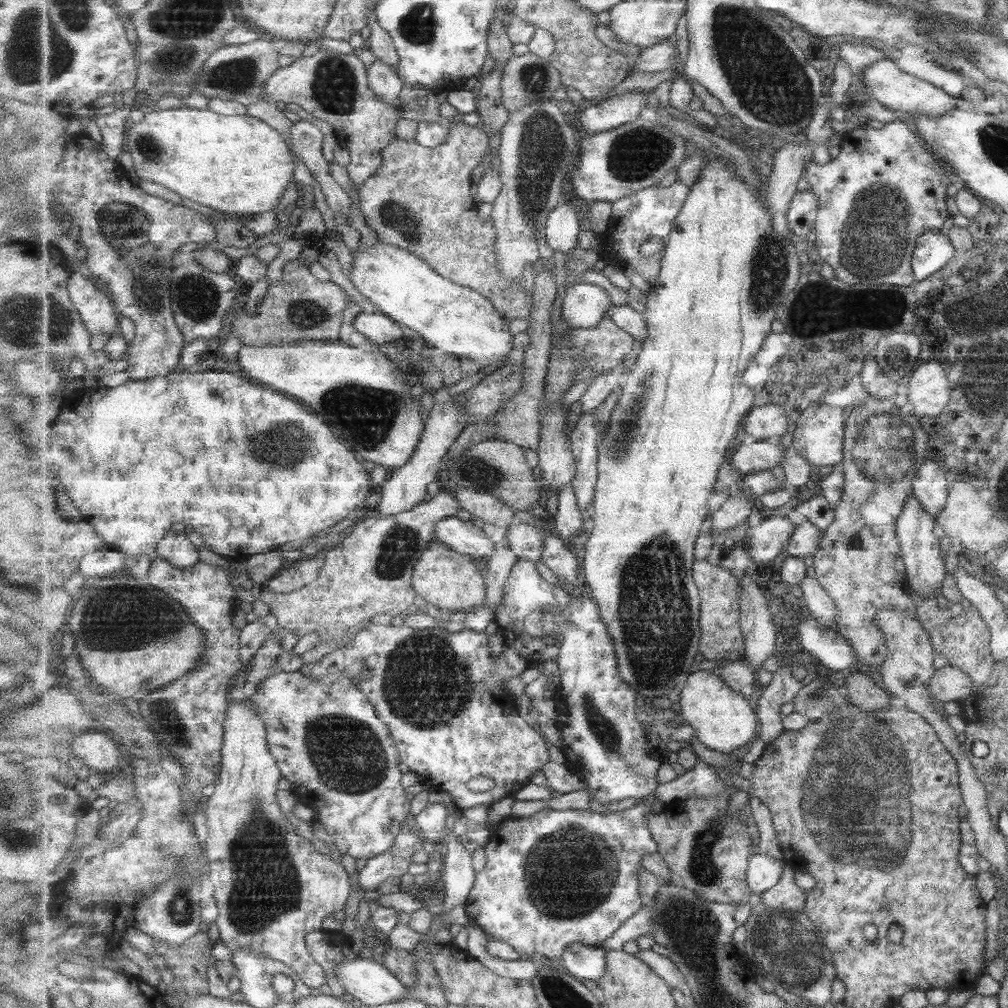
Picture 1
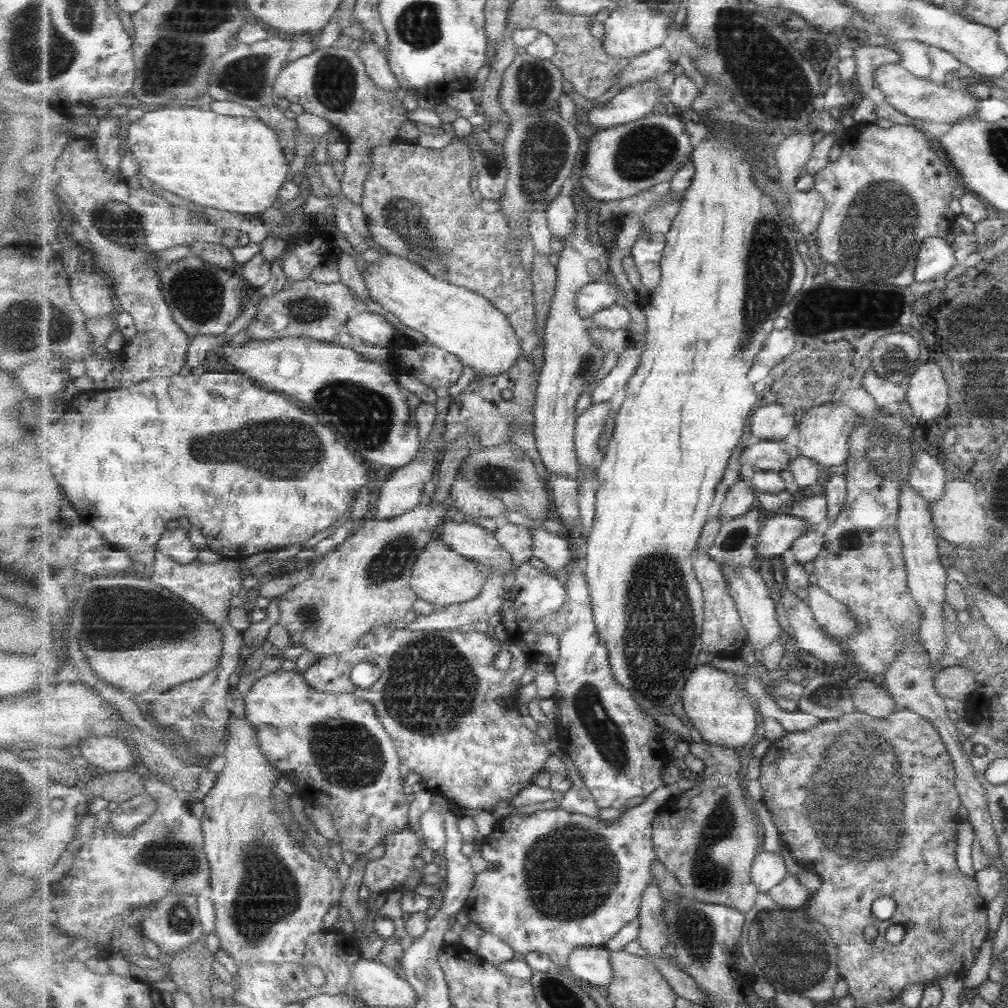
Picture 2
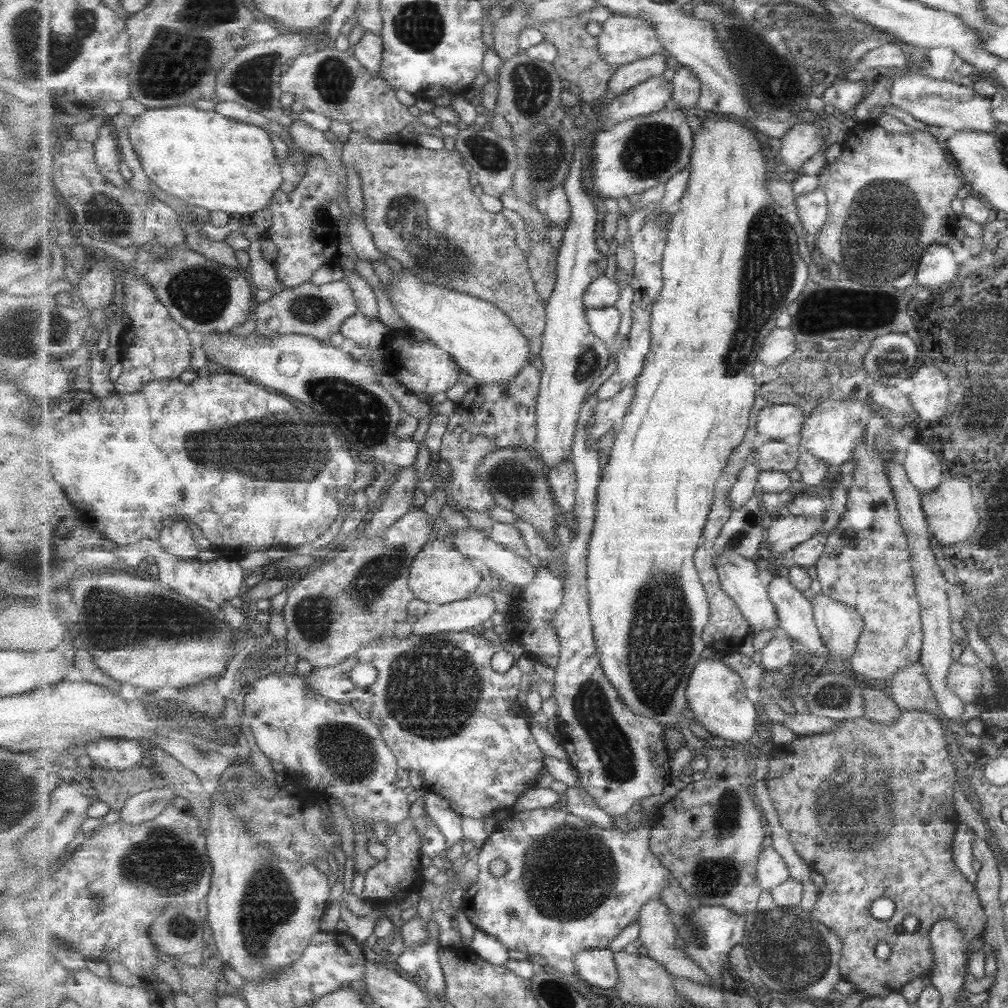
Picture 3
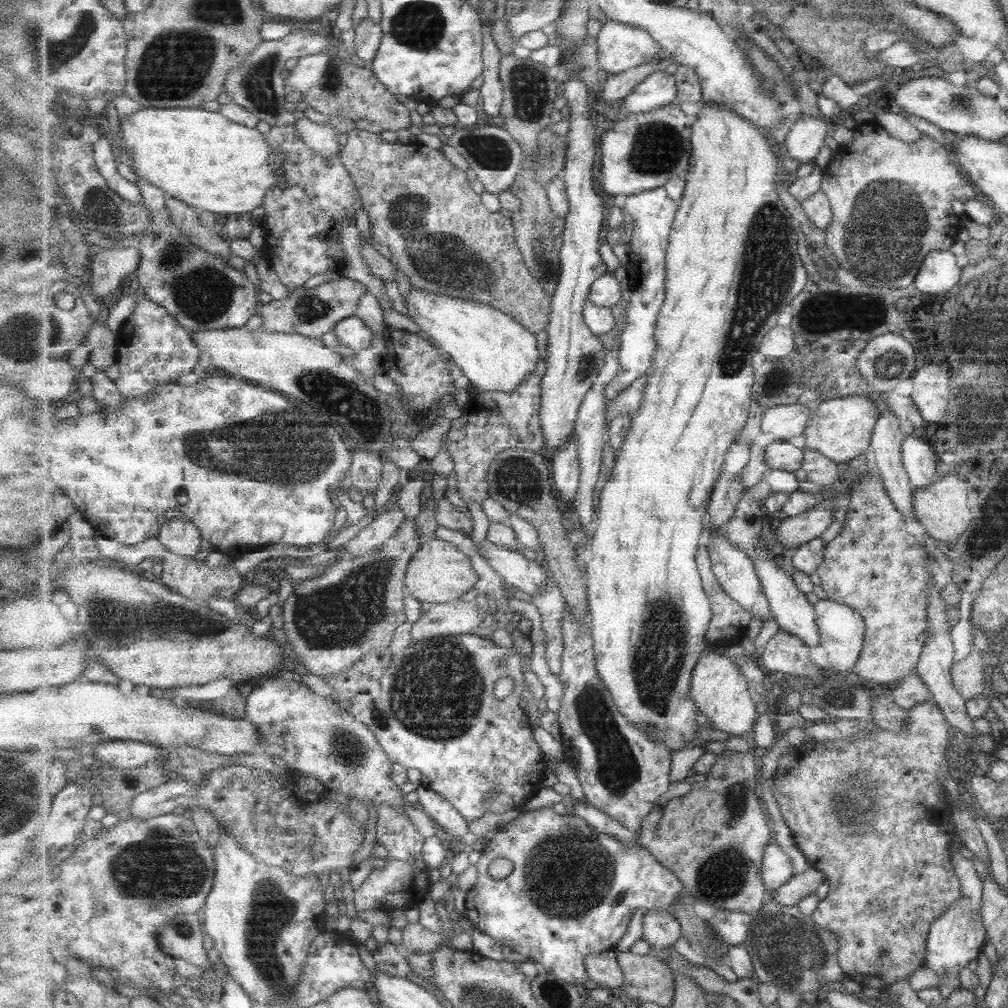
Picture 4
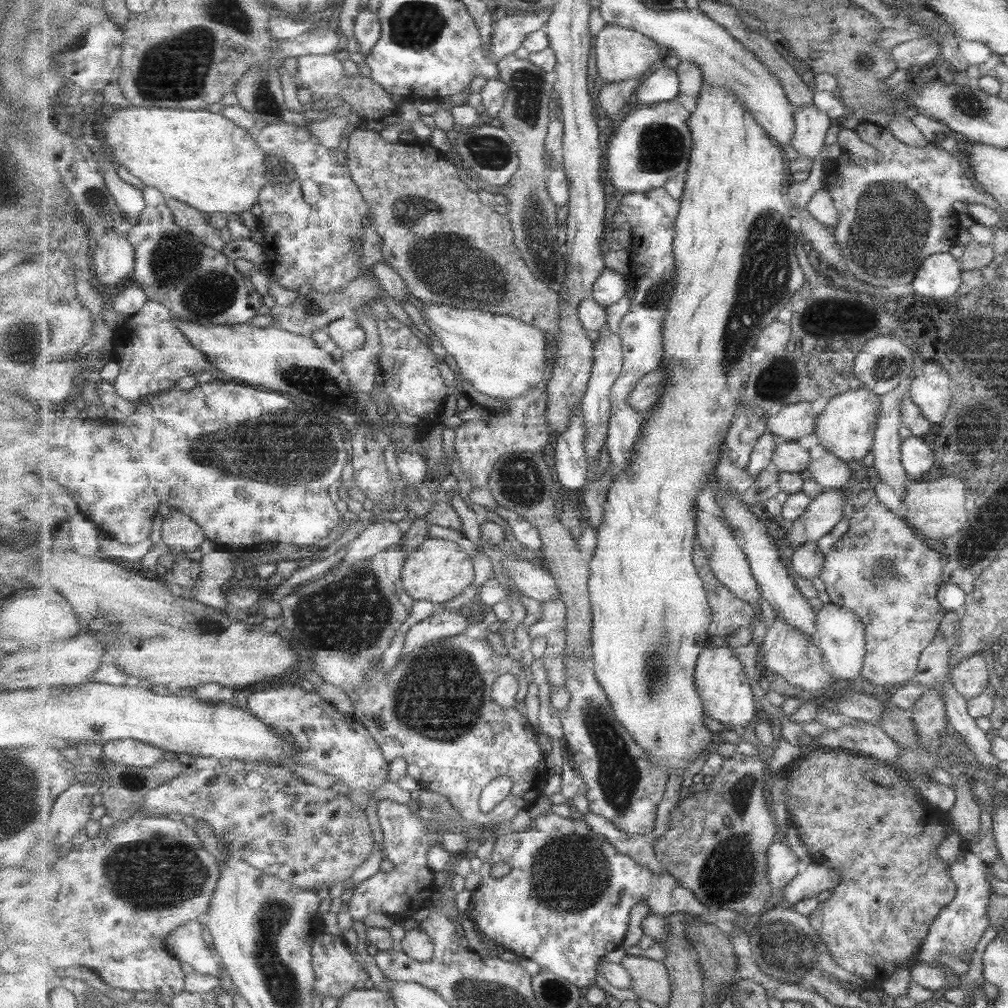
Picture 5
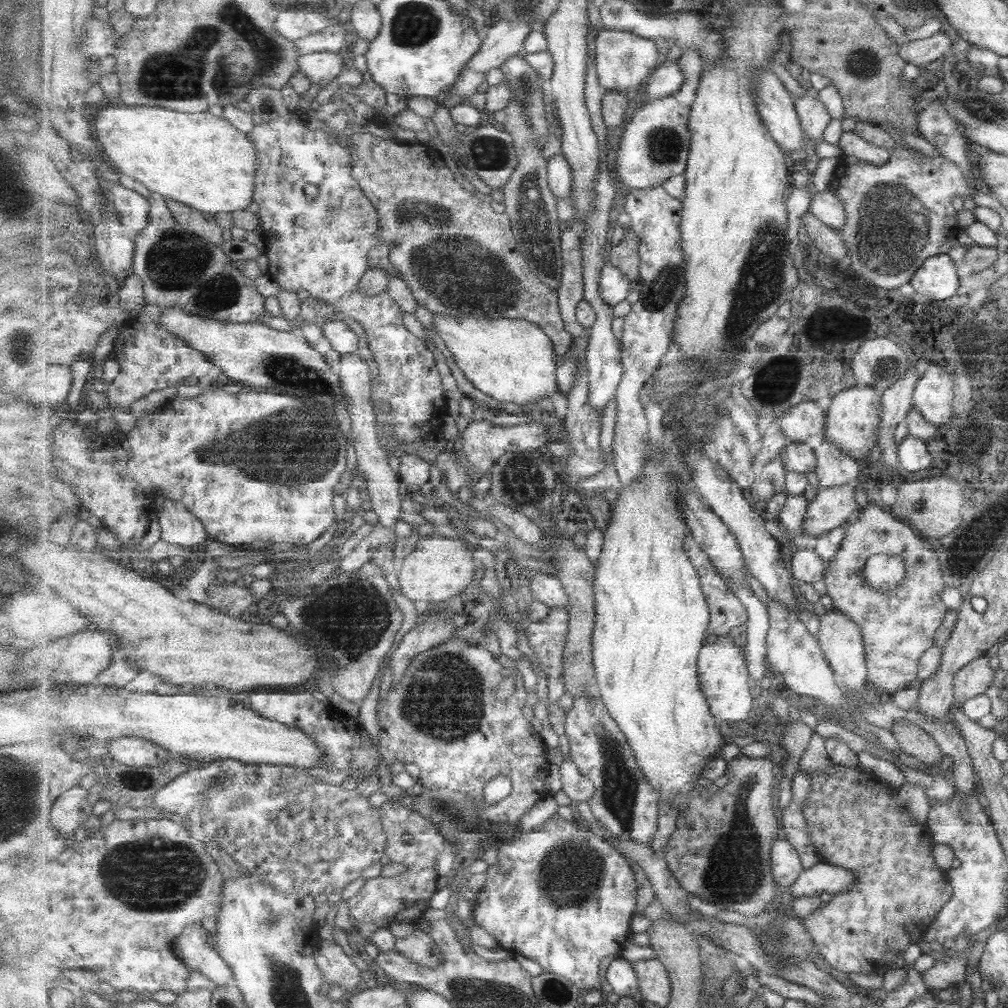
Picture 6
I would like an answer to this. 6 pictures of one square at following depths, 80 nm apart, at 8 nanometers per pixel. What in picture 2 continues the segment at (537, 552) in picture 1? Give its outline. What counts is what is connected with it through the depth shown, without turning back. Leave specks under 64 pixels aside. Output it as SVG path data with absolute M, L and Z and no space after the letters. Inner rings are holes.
M500 522L494 532L501 546L512 556L514 566L521 566L534 556L534 532L509 522Z

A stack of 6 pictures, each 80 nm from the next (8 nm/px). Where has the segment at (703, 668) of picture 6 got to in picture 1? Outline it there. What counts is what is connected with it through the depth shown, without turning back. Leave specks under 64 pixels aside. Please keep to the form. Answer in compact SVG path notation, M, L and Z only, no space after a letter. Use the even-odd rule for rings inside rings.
M715 671L691 672L685 686L680 689L678 701L684 725L692 727L696 738L715 752L730 754L749 744L760 728L758 714L755 714L751 702L745 695L733 690Z

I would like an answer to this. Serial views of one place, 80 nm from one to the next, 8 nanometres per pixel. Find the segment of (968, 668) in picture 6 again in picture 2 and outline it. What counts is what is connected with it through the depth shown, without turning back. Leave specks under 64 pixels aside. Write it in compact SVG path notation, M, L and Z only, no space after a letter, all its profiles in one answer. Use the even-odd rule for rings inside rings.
M959 665L943 667L935 677L935 686L941 699L964 701L974 689L975 681L968 668Z

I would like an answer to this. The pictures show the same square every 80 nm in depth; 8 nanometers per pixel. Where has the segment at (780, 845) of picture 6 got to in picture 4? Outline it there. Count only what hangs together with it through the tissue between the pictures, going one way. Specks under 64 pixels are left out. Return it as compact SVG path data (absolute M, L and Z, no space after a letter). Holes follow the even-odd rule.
M772 842L765 850L763 869L761 876L769 892L774 893L778 888L787 884L795 875L795 869L789 855L785 855L783 849Z

